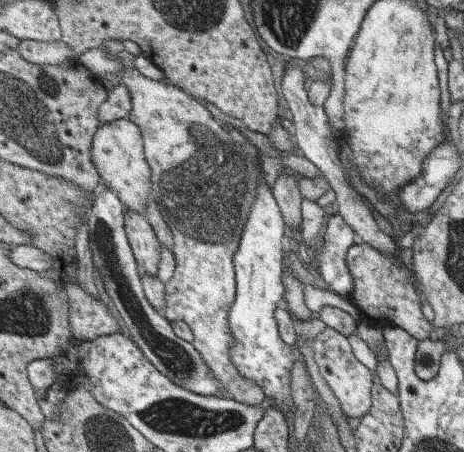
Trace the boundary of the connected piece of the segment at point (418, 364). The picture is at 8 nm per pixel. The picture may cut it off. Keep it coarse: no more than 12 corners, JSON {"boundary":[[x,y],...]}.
{"boundary":[[418,340],[413,367],[418,379],[432,379],[447,345]]}

